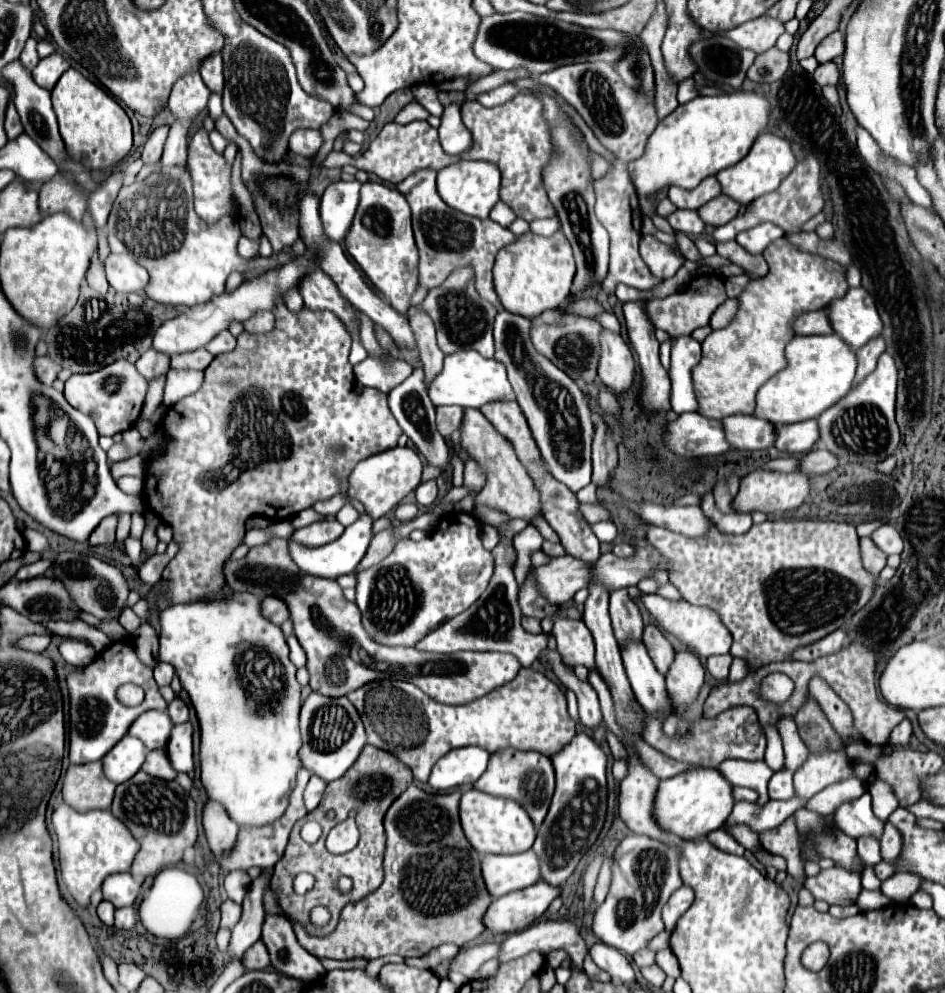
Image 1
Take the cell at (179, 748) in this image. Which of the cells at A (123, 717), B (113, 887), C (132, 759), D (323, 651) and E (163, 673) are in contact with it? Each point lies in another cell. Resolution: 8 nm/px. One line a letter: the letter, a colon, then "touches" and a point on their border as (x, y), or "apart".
A: apart
B: apart
C: apart
D: apart
E: apart

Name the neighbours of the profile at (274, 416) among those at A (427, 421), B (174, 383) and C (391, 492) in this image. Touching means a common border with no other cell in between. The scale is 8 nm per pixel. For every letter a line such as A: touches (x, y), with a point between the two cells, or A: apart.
A: touches (393, 414)
B: touches (189, 394)
C: touches (373, 454)

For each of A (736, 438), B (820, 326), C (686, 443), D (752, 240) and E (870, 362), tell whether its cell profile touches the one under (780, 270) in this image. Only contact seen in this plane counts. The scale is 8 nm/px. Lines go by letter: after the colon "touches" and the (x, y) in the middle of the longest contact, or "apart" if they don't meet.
A: touches (738, 413)
B: touches (802, 314)
C: touches (707, 417)
D: touches (771, 242)
E: apart

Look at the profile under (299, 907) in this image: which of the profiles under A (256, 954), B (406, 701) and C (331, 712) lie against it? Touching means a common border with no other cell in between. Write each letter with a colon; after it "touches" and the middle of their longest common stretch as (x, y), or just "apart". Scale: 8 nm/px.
A: apart
B: touches (396, 757)
C: touches (349, 767)

